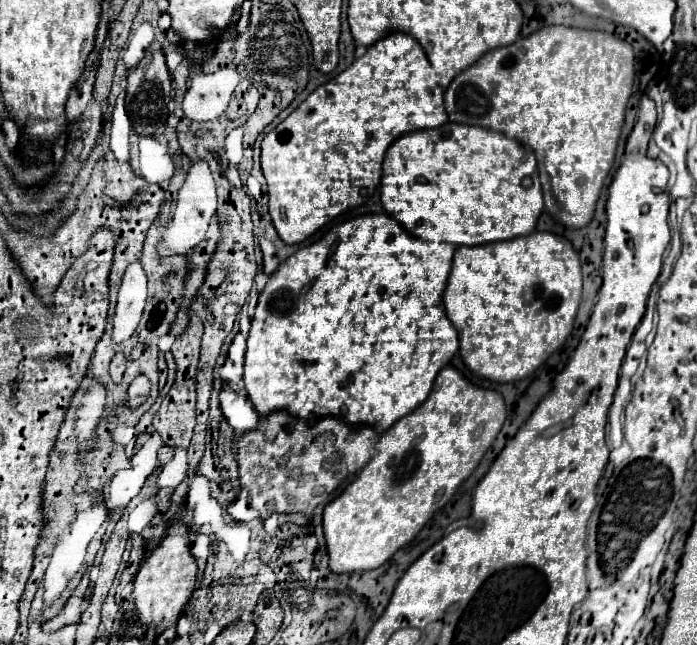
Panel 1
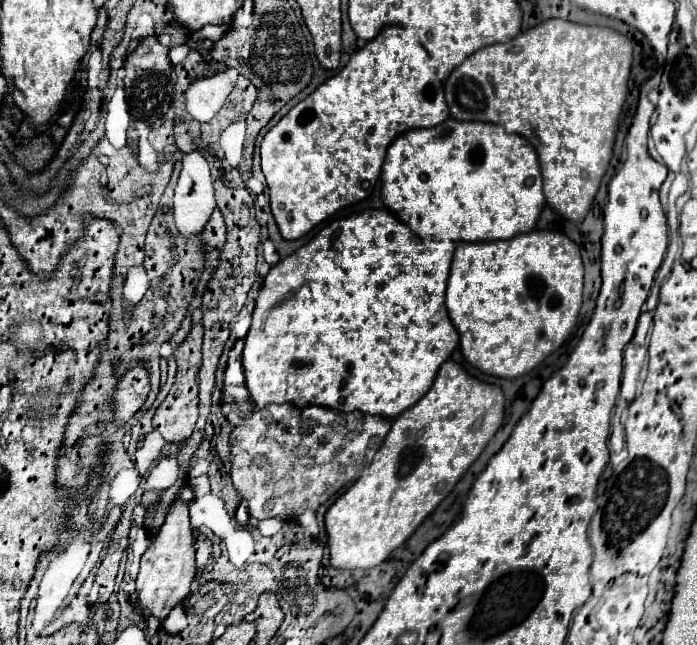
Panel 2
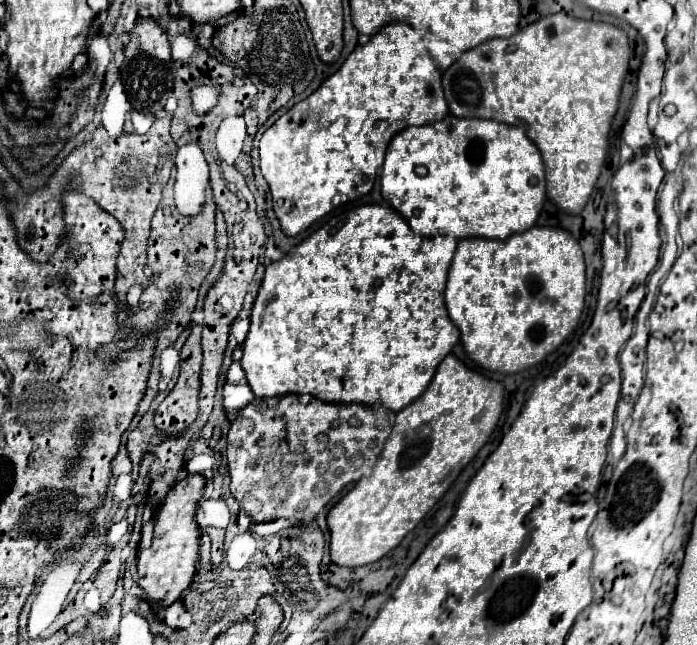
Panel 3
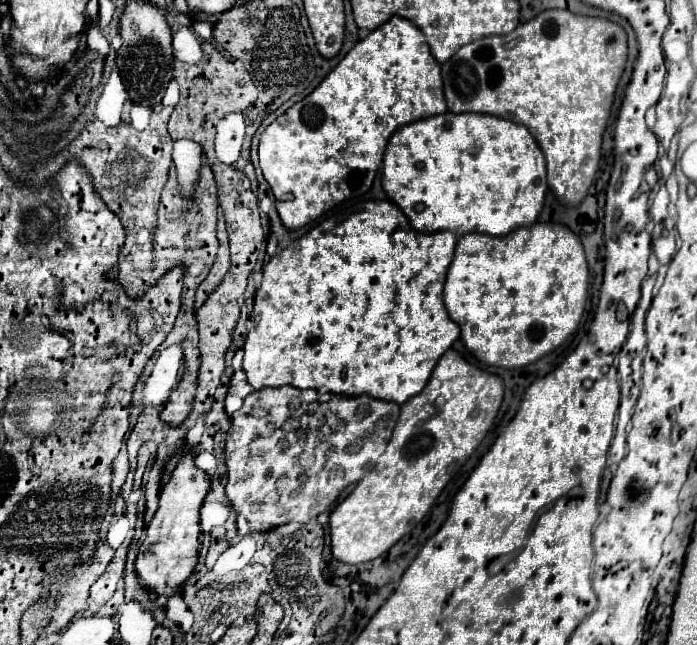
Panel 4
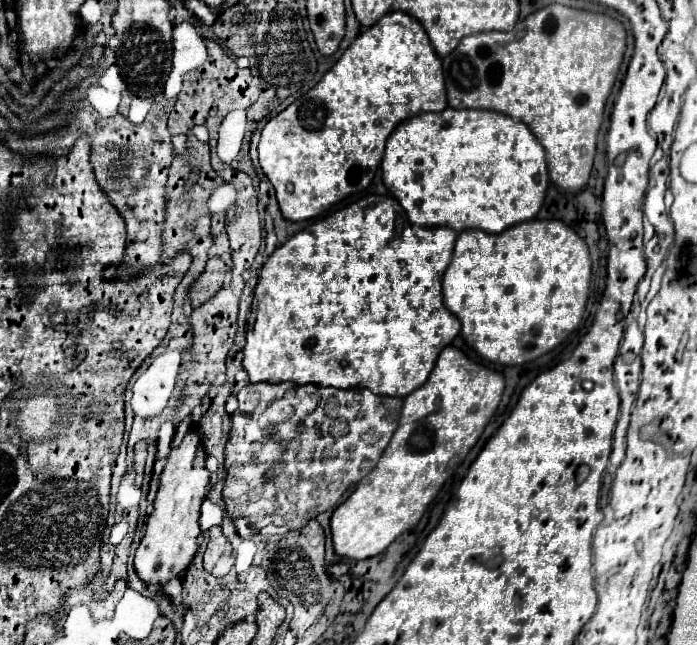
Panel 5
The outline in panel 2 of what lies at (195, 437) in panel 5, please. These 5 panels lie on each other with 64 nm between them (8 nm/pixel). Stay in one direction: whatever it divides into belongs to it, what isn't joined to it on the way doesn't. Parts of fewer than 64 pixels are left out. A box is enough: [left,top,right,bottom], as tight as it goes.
[136,496,196,620]

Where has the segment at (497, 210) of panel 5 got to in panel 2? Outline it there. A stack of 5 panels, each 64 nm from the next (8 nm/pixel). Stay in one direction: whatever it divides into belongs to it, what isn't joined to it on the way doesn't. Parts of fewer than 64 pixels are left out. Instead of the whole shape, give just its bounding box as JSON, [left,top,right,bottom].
[380,118,544,240]

